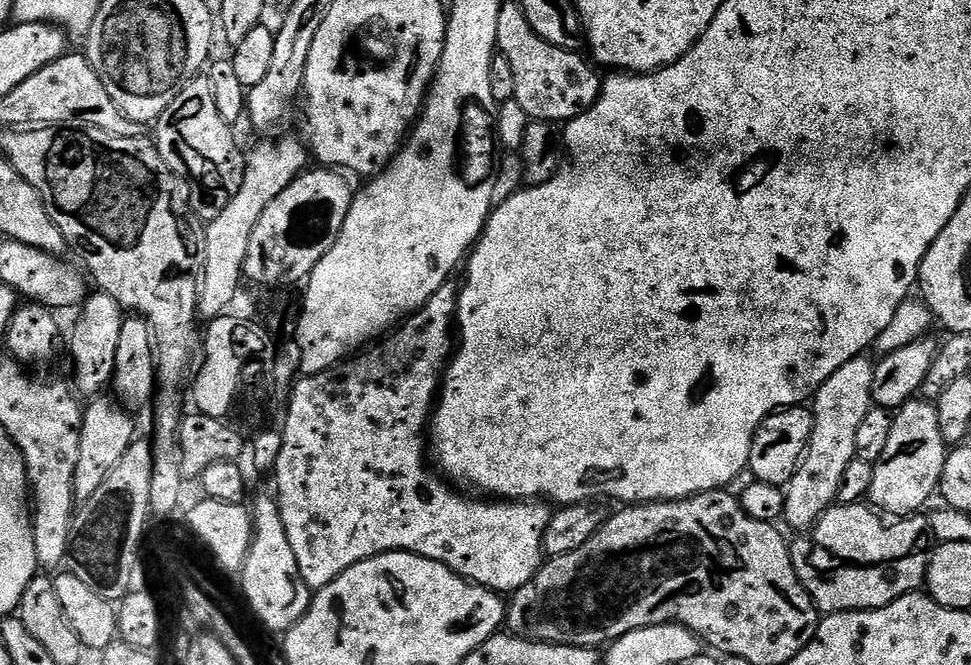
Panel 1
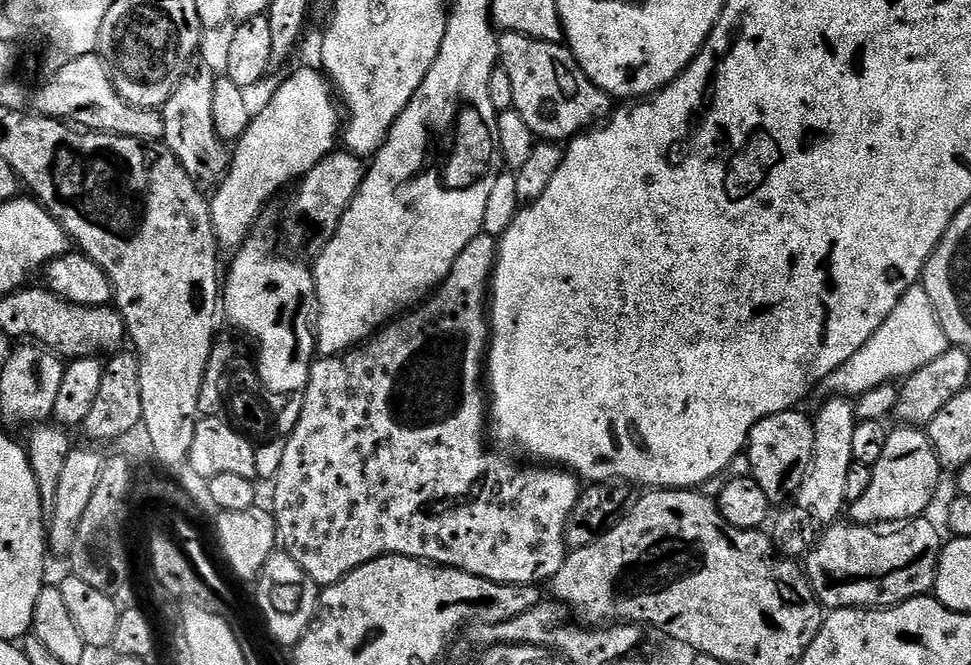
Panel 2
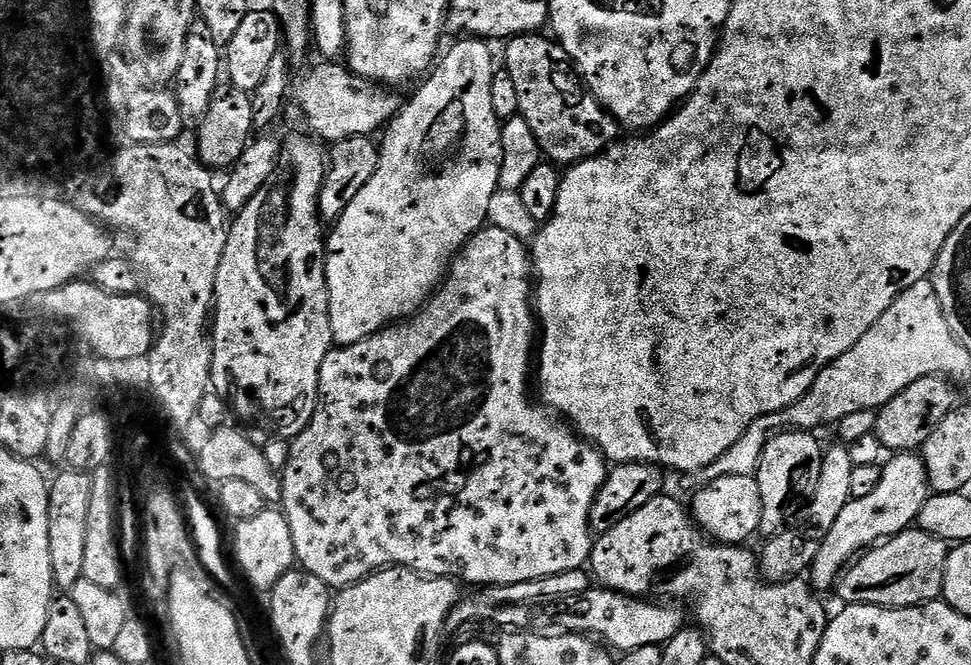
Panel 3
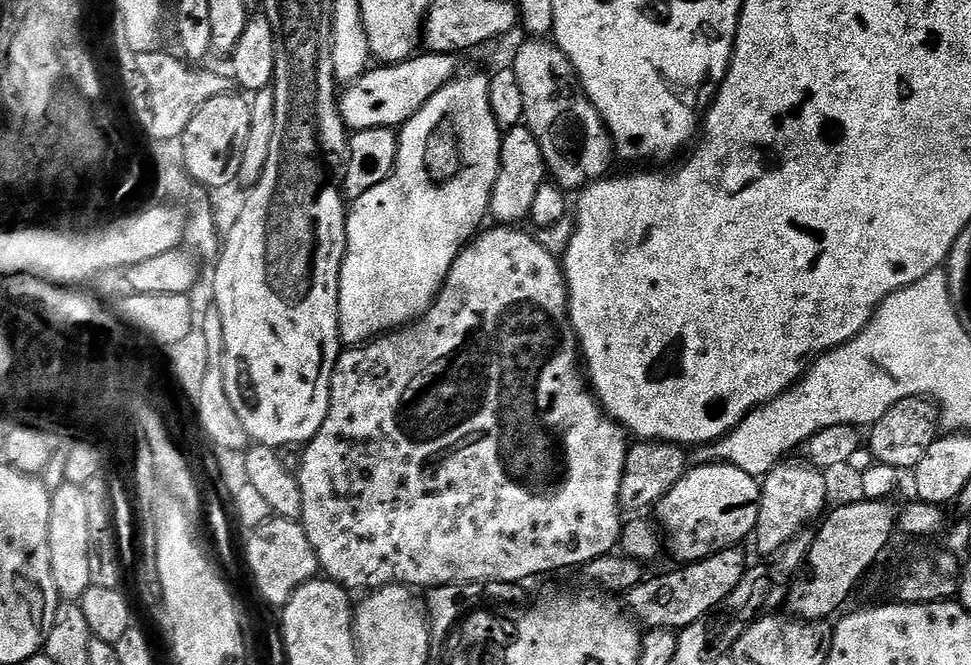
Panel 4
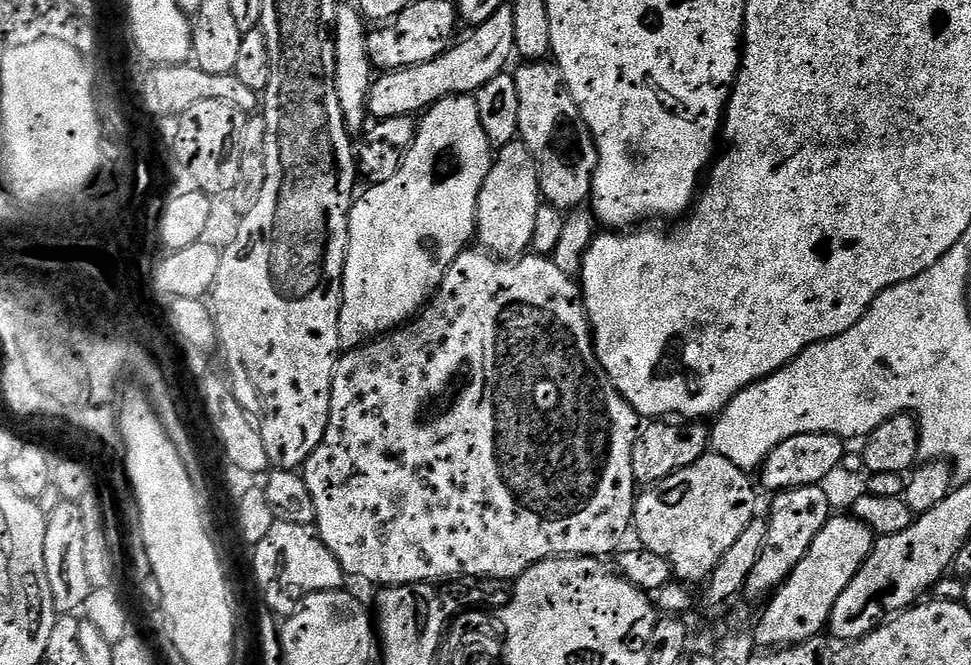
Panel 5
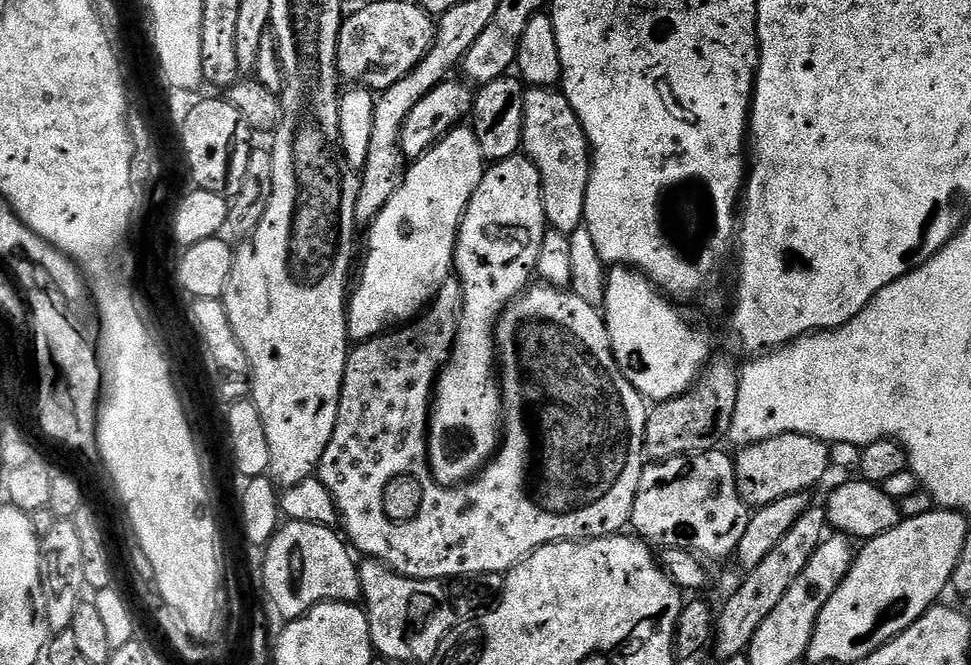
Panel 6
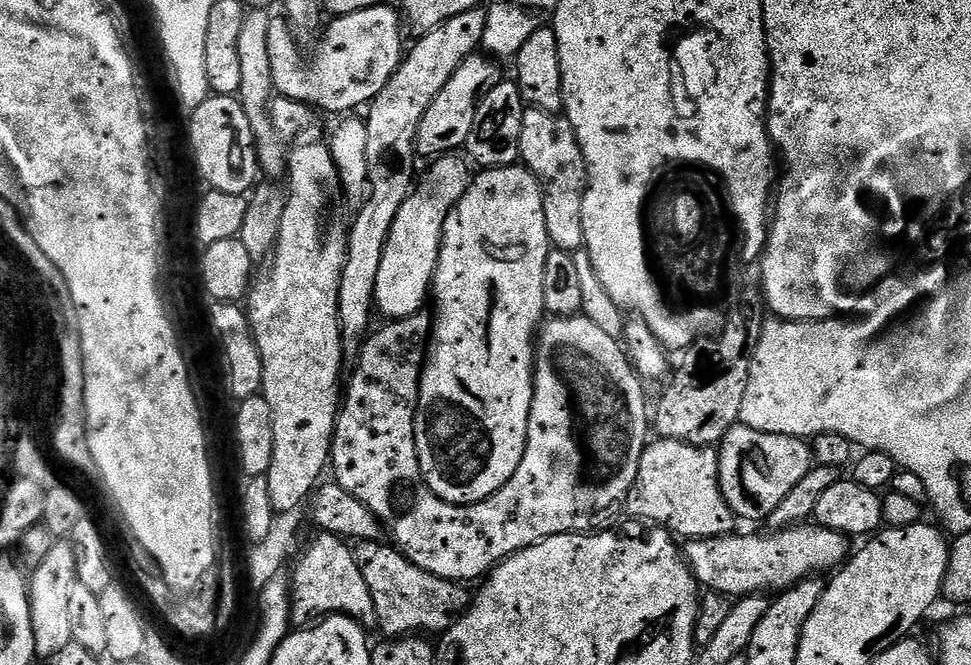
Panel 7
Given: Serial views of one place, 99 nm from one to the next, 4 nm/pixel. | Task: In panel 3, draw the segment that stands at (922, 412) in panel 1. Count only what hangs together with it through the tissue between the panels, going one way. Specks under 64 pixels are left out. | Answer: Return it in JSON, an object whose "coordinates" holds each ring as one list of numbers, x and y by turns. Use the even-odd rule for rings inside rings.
{"coordinates":[[898,452,891,459,883,465,878,490,866,494,866,498,849,500,842,514,838,514,834,526,830,526,830,534,826,534,810,569,810,583,817,593,824,594,827,588,829,591,844,569,865,550,916,524,918,514,930,495,924,457,916,452]]}

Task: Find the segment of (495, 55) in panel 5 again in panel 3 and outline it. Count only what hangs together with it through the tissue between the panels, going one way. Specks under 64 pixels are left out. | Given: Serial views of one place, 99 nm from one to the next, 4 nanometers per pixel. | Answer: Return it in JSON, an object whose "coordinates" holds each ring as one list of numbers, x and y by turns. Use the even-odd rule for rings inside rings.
{"coordinates":[[320,62,301,80,299,77,294,88,294,100,296,96,296,104,308,123,307,131,321,141,335,142,351,136,372,136,394,119,402,107,402,100,388,88,391,87,356,76,343,63]]}

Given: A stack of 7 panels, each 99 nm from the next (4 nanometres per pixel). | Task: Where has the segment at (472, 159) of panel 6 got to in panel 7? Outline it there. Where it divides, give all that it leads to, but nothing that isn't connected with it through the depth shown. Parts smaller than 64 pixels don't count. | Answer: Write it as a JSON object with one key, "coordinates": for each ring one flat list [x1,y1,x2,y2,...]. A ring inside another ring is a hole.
{"coordinates":[[449,154,441,156,431,161,432,169,428,173,419,177,418,183,413,187,412,192,406,198,406,202,402,202,402,210,398,210,398,218,394,218,394,226,390,226,390,234,386,242,386,250,382,254,382,266,378,266,378,278,381,282,387,282,391,278,391,264,400,264,401,272,396,272,392,276,392,281,388,284,388,292,384,286,377,287,376,300,374,308,377,313,380,312,384,318,388,320,401,320,407,316,421,311,420,304,425,299,429,299,432,290,432,279,434,278,434,270,438,262,438,254,440,253,440,243,442,242,442,230,446,218,450,214,450,210,462,198,462,194,468,189,470,183,470,175,468,176,469,165,459,160,459,155],[416,268,416,272,420,276,424,276,421,280,412,281,412,271]]}

